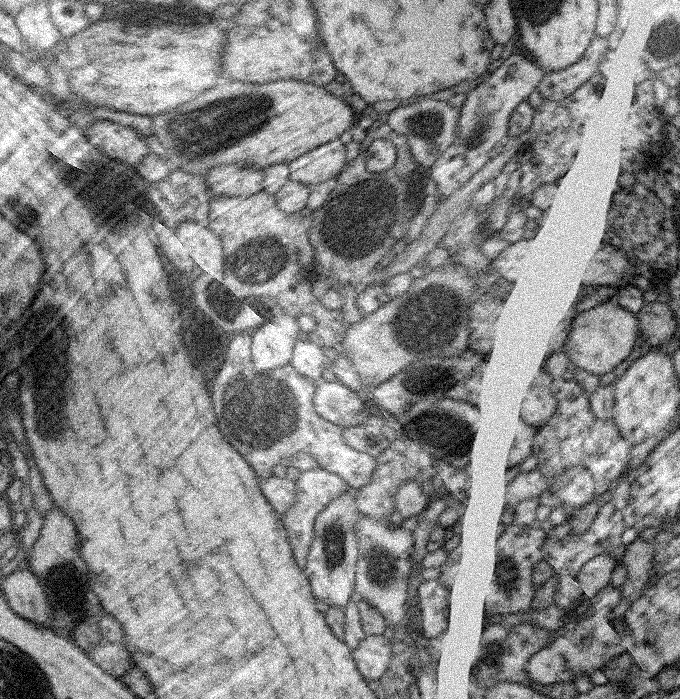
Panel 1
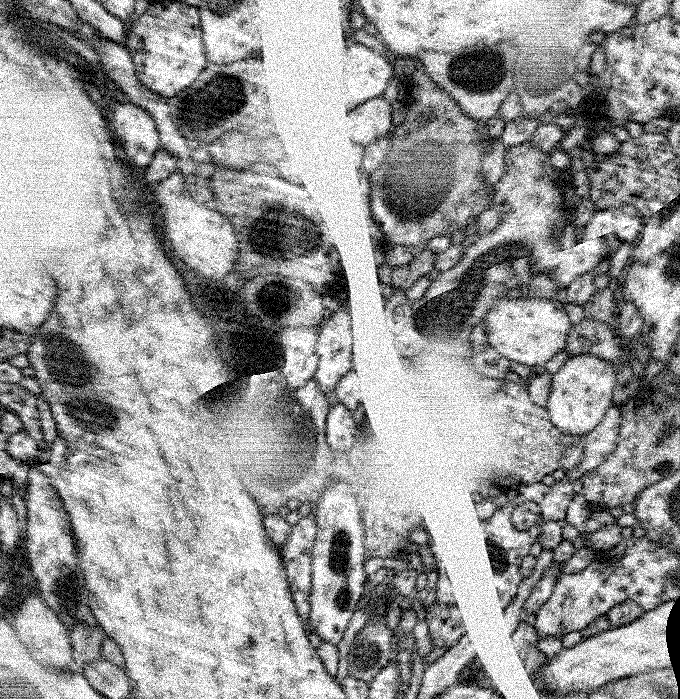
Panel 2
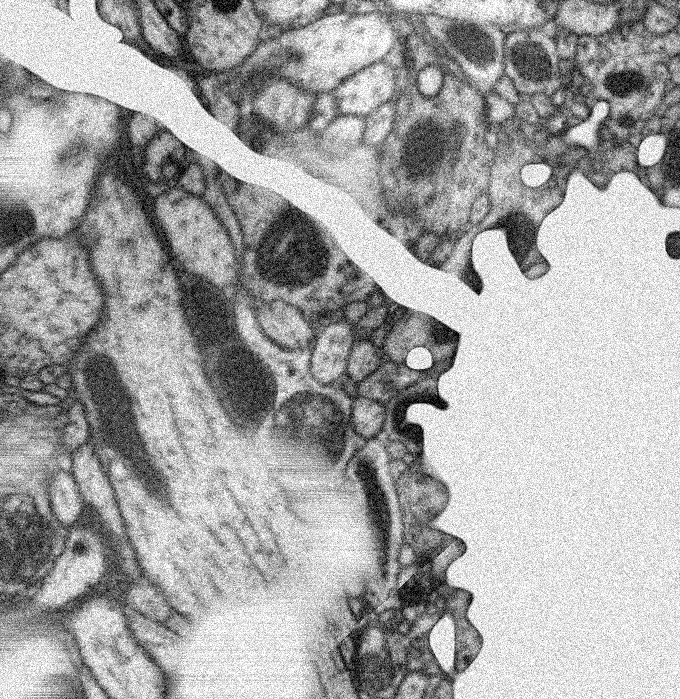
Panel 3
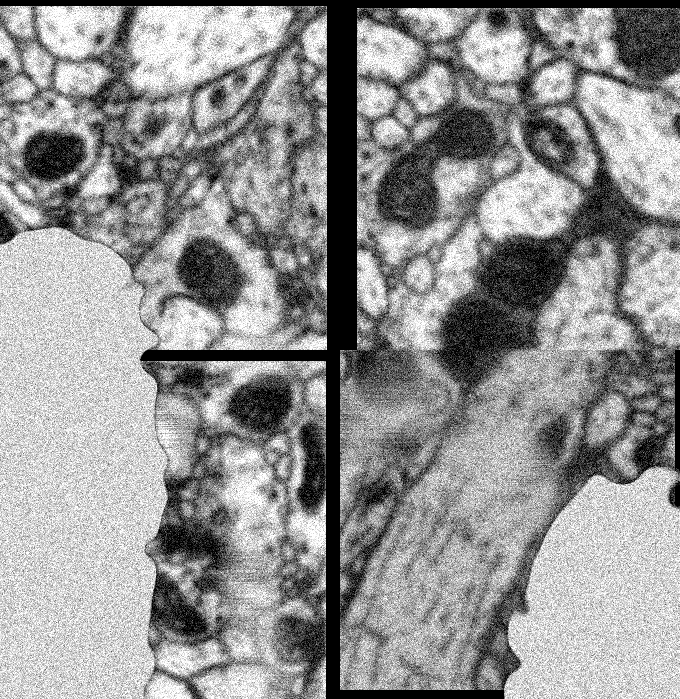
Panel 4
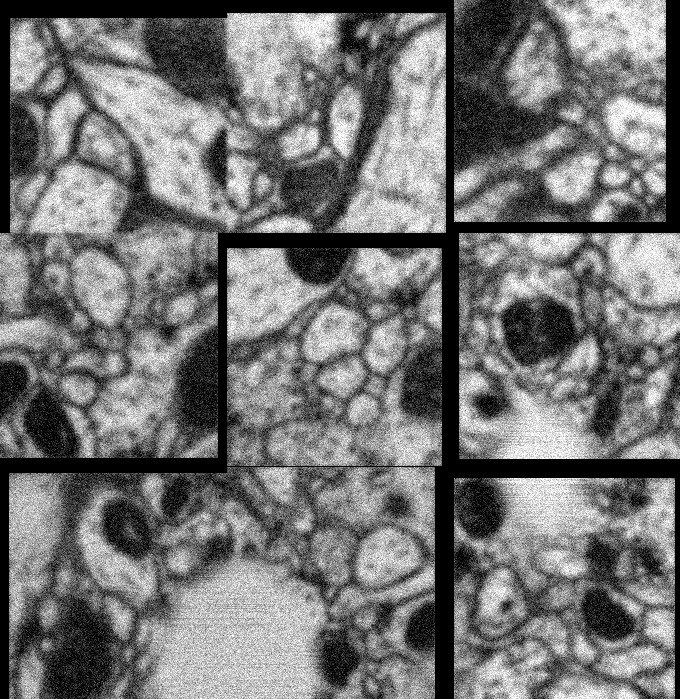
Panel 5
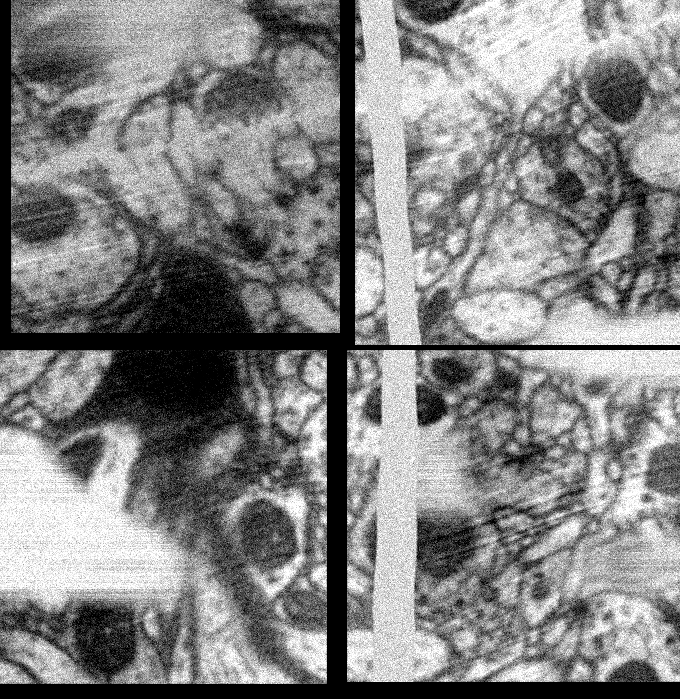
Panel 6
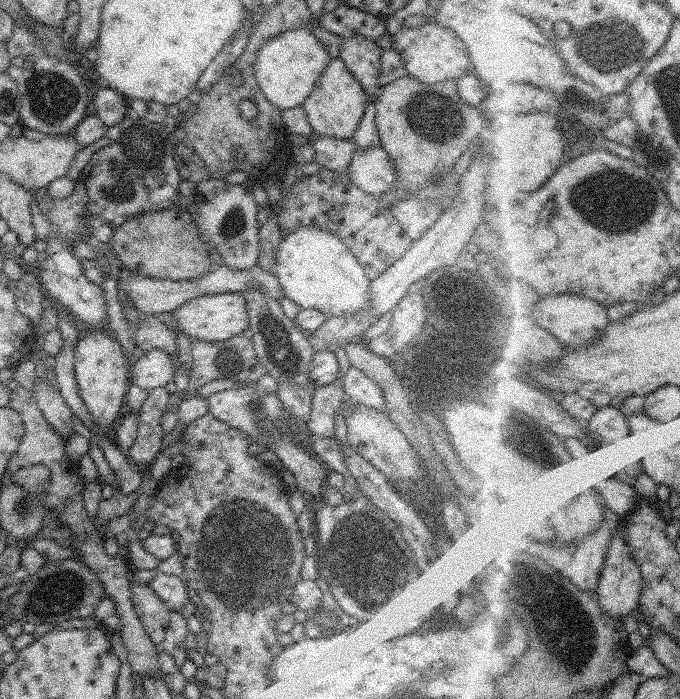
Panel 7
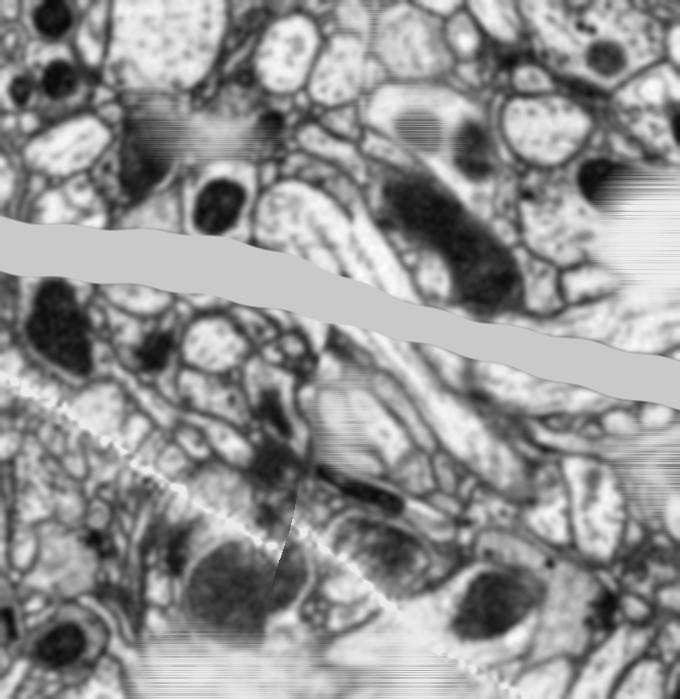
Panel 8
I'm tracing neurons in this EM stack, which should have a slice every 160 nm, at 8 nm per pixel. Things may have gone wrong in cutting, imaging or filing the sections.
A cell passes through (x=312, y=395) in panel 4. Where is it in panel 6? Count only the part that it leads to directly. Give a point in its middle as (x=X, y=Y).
(x=318, y=373)

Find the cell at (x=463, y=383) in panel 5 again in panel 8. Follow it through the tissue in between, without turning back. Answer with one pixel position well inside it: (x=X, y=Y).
(x=80, y=141)

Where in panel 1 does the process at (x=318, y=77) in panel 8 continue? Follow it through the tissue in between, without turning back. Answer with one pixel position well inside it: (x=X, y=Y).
(x=315, y=166)

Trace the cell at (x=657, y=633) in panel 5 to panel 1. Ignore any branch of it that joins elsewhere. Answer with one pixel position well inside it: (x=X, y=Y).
(x=372, y=655)

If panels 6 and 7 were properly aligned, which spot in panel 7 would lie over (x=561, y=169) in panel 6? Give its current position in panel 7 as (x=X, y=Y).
(x=131, y=171)

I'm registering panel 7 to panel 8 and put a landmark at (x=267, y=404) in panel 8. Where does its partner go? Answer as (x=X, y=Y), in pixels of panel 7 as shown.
(x=285, y=362)

